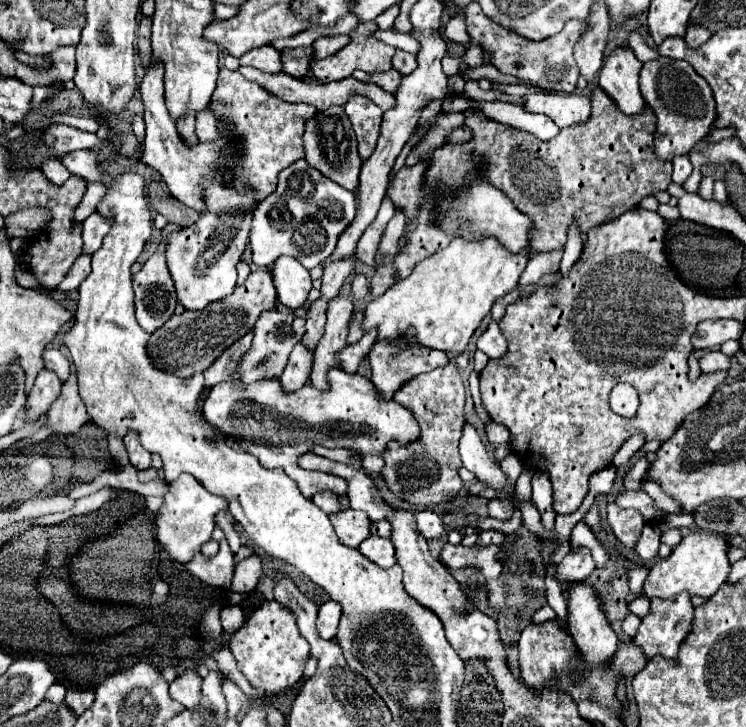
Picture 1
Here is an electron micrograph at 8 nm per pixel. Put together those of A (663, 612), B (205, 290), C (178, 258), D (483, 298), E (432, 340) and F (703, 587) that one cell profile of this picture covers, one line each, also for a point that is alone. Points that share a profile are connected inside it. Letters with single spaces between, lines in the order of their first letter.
A
B C
D E
F

